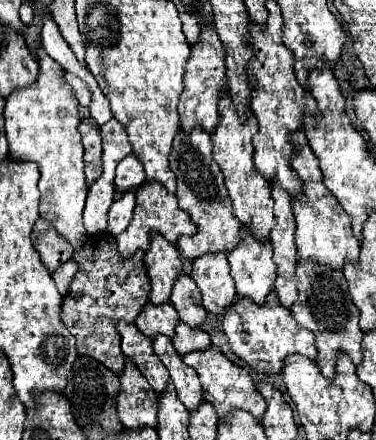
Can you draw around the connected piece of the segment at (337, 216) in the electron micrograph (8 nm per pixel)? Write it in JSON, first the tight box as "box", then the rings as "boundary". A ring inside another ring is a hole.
{"box":[291,133,359,269],"boundary":[[[297,133],[291,137],[291,141],[293,141],[295,149],[299,149],[299,153],[291,159],[291,167],[303,179],[303,195],[293,201],[293,215],[295,215],[295,223],[297,223],[295,243],[297,243],[299,259],[315,261],[315,263],[327,265],[331,269],[343,269],[347,261],[357,263],[359,261],[359,243],[351,231],[349,215],[343,211],[343,207],[331,195],[331,191],[323,185],[319,161],[315,159],[305,135]]]}

